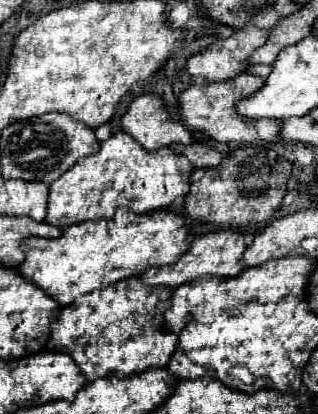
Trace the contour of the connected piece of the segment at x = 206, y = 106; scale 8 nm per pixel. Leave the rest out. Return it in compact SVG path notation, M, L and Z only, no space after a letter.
M240 74L232 80L212 82L212 84L192 84L188 90L180 94L180 114L182 122L186 122L190 128L200 130L208 136L212 136L218 142L238 142L238 144L252 144L252 142L278 142L282 122L278 120L252 120L242 114L238 114L236 104L242 98L248 98L250 94L256 94L264 86L264 78L254 74Z

